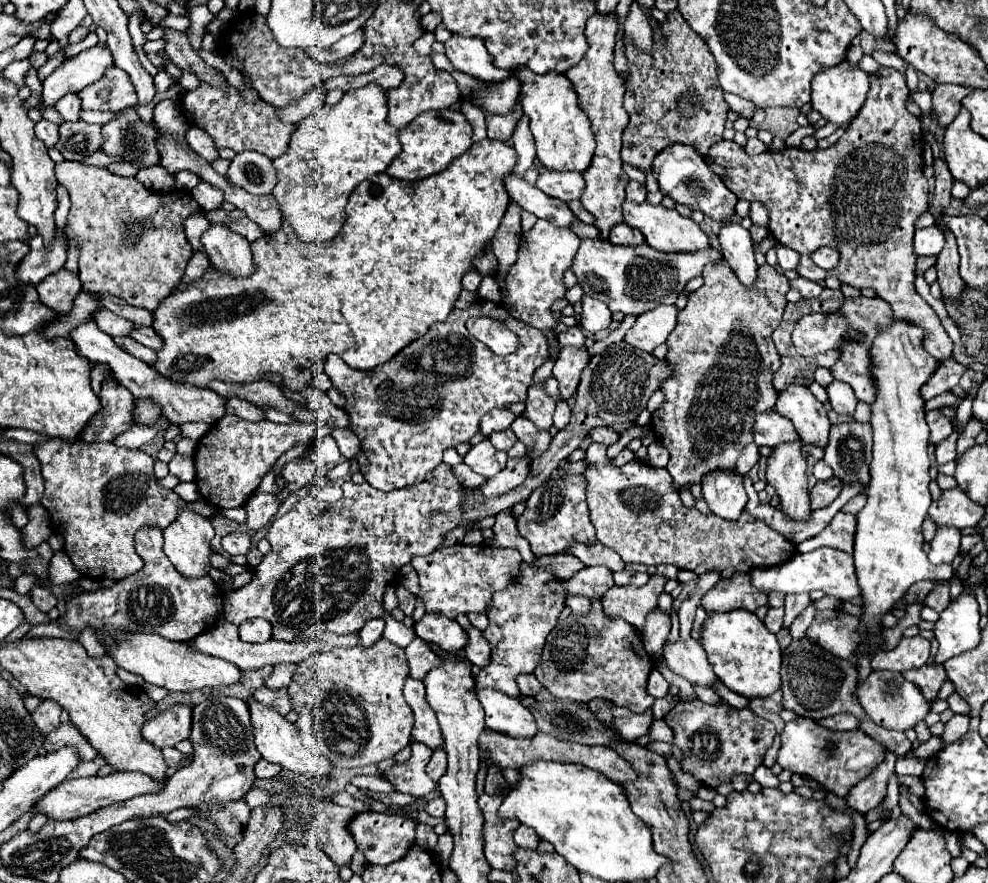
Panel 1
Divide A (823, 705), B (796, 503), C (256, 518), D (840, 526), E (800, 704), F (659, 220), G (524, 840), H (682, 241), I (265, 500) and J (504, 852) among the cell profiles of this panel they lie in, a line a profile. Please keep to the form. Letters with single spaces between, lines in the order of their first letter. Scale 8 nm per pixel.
A E
B
C I
D
F H
G
J

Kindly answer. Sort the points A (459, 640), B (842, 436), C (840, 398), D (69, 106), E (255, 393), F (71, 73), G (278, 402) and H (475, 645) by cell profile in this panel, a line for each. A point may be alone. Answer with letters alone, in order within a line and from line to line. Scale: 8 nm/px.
A
B
C
D
E G
F
H

